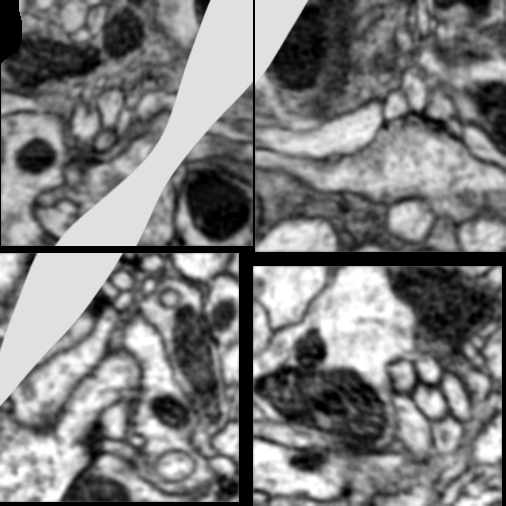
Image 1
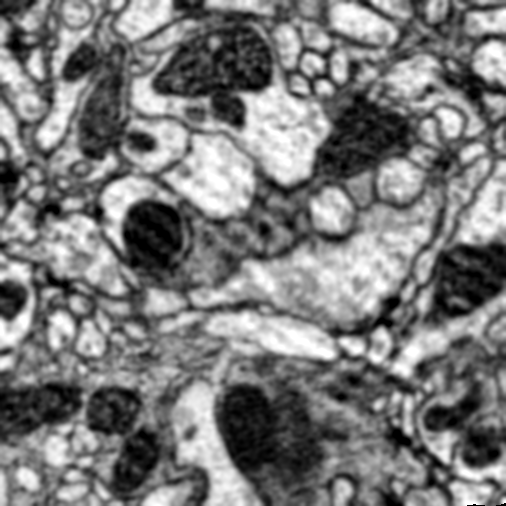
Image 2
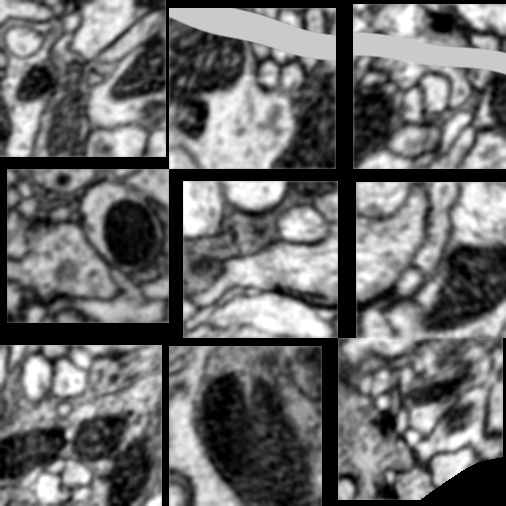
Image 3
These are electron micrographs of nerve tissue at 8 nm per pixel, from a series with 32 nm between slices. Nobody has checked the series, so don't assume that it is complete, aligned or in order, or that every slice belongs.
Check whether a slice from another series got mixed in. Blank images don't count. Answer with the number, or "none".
none

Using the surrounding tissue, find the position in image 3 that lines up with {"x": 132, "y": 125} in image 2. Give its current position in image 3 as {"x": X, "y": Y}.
{"x": 95, "y": 135}

